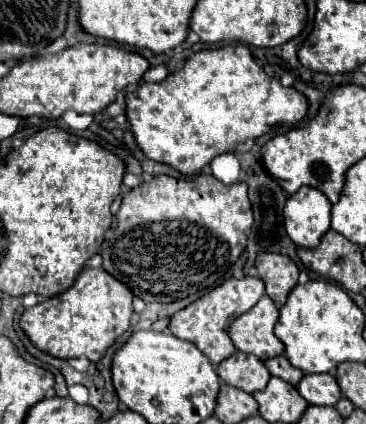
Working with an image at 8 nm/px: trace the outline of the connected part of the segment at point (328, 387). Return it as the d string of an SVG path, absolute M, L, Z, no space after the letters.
M329 373L321 375L305 375L301 383L297 385L297 391L301 397L311 405L337 405L337 401L343 397L337 379Z

